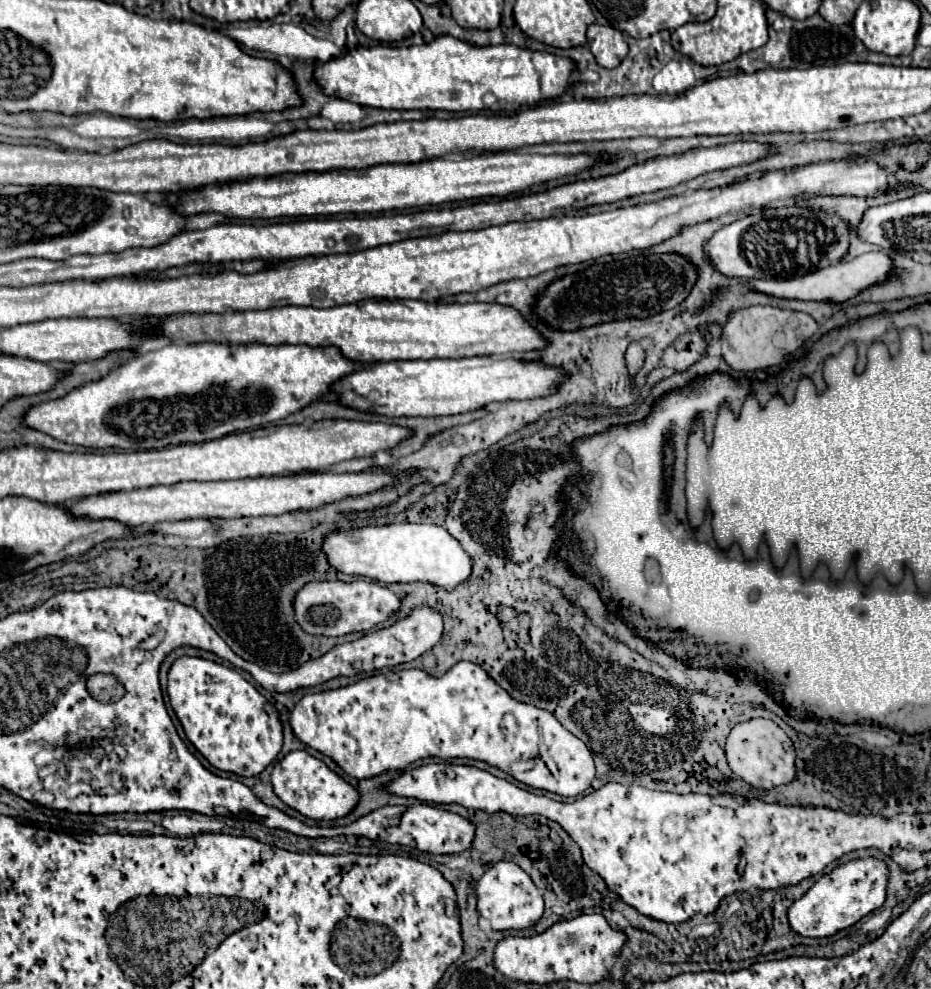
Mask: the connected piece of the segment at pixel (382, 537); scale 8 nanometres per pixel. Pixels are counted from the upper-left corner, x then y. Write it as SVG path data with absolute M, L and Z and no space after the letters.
M396 523L396 525L384 525L384 527L362 527L354 531L340 531L330 533L324 539L322 551L326 553L330 565L342 573L350 575L362 575L368 579L378 579L382 583L432 583L442 589L454 589L456 585L462 585L472 575L472 557L464 553L462 545L444 529L438 525L422 525L422 523Z

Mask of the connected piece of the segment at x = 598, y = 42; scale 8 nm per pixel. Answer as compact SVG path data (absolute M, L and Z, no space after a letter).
M594 23L587 28L586 37L596 63L606 69L618 67L620 61L628 55L628 45L621 31L614 27L602 27Z

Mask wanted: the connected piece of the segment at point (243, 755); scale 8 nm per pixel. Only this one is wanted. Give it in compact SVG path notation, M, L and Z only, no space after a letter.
M180 657L168 673L168 697L188 741L212 767L254 777L278 757L284 739L279 715L266 713L266 699L238 671L200 657Z

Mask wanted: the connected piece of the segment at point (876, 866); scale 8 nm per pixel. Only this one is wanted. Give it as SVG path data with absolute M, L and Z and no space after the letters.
M874 857L838 865L830 875L822 875L802 899L792 903L788 911L790 927L804 937L830 937L842 929L848 929L868 913L882 907L886 899L886 881L888 869Z

